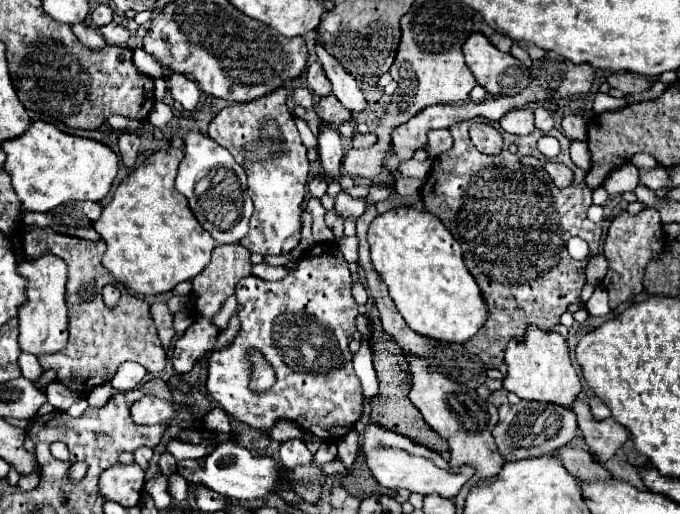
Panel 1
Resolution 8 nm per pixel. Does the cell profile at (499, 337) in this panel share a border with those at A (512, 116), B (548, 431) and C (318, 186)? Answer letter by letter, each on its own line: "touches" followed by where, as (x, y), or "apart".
A: touches (512, 133)
B: apart
C: apart

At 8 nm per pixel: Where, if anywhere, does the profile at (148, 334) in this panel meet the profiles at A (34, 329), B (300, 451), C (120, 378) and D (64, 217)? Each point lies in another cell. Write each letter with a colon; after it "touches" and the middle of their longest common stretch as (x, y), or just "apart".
A: touches (65, 298)
B: apart
C: touches (127, 361)
D: touches (58, 232)

